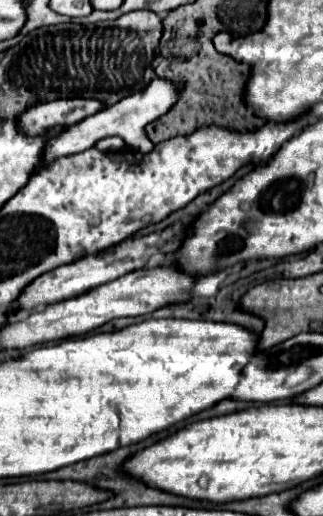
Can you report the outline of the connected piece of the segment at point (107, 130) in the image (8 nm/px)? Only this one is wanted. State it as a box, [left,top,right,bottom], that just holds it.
[42,76,182,166]

